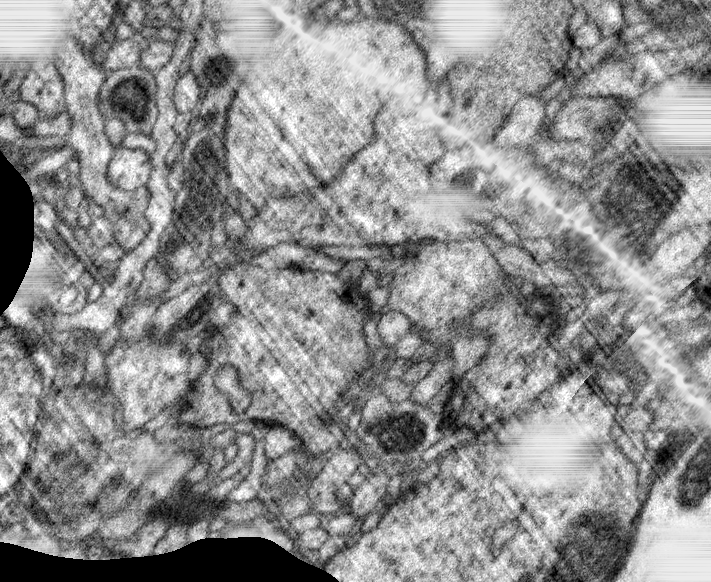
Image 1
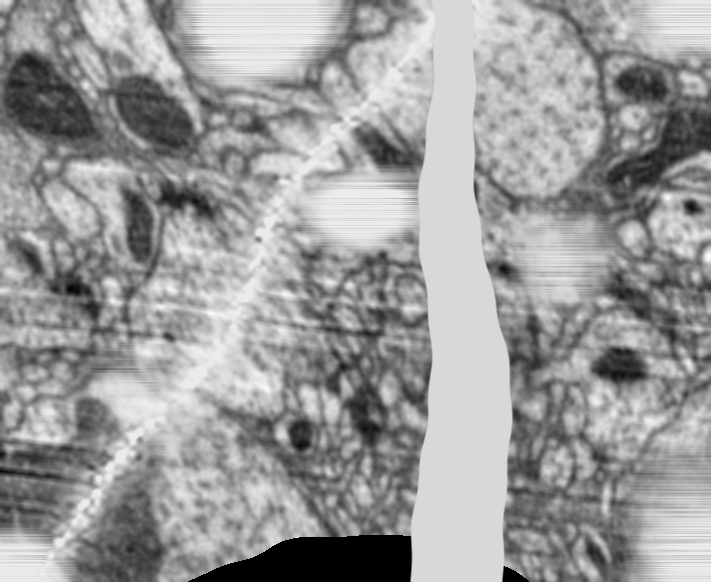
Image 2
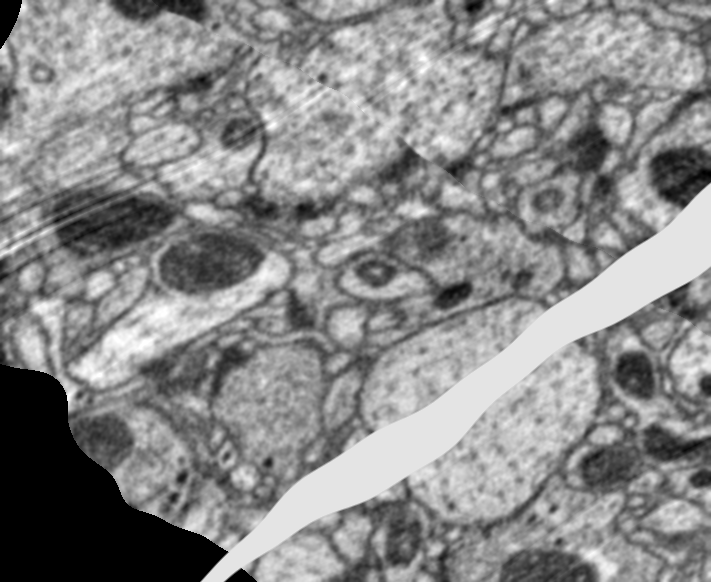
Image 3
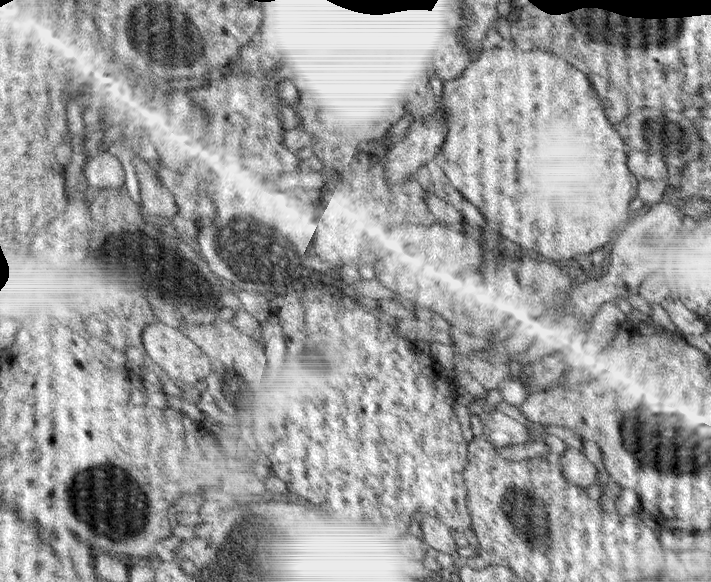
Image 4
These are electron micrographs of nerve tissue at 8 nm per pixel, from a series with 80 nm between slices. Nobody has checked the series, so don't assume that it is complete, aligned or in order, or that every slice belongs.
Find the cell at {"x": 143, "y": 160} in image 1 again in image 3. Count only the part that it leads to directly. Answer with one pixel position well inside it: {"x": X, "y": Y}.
{"x": 708, "y": 369}

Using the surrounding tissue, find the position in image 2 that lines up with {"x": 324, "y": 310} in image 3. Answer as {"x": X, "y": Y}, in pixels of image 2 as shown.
{"x": 271, "y": 121}

